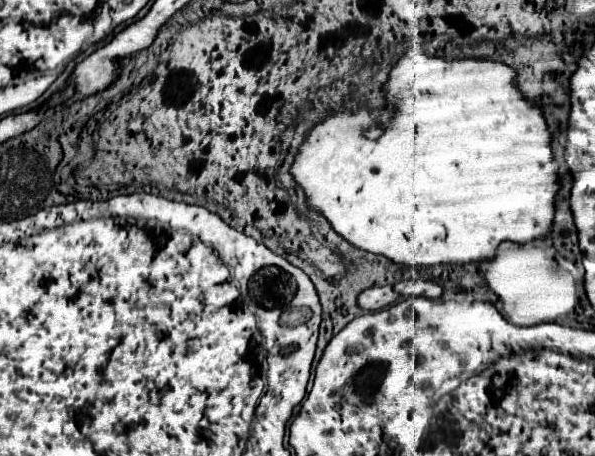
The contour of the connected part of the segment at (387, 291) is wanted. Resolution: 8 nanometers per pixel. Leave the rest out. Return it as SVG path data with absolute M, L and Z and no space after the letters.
M374 286L374 288L368 288L364 290L360 296L358 296L358 306L362 310L382 310L390 304L394 304L398 300L398 292L392 288L392 286Z

